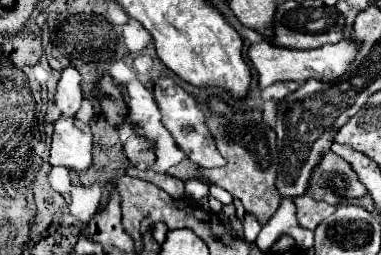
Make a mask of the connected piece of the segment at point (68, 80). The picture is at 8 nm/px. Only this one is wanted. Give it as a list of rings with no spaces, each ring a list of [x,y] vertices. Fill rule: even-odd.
[[[72,67],[62,71],[58,91],[54,95],[54,103],[58,109],[70,109],[78,111],[82,105],[82,87],[80,87],[80,73]]]

